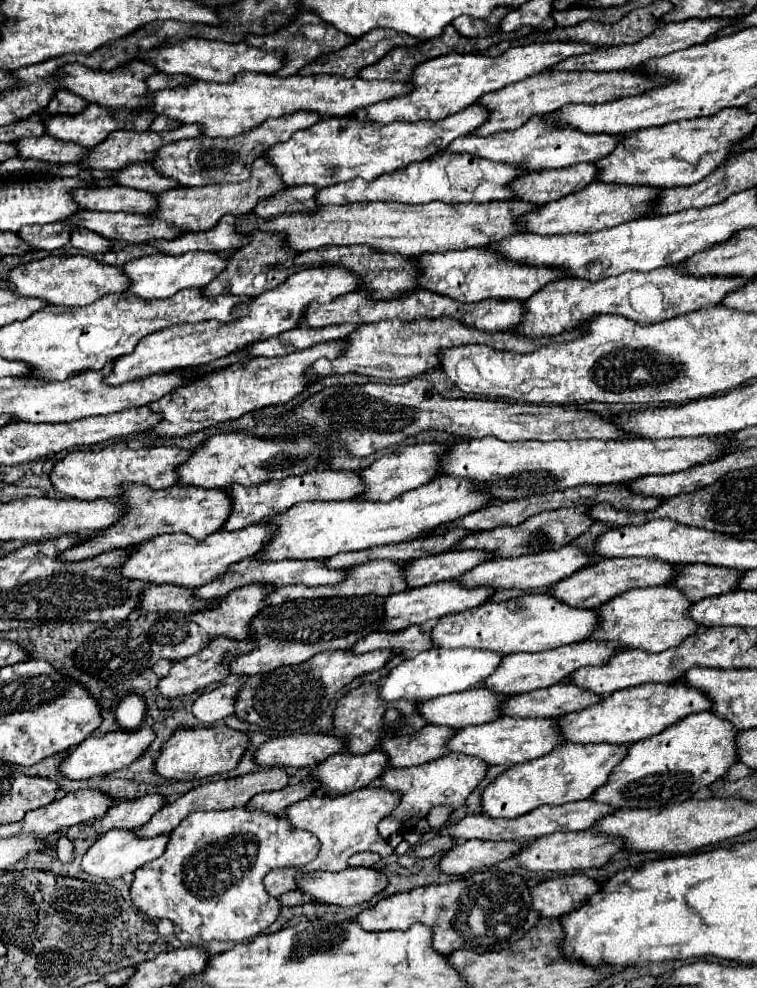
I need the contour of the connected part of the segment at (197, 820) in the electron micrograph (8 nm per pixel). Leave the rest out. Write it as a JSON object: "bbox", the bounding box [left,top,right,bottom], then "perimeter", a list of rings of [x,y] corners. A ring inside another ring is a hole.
{"bbox":[131,808,319,946],"perimeter":[[[249,808],[189,814],[189,818],[185,818],[185,822],[181,822],[169,838],[165,854],[135,872],[131,900],[149,918],[169,918],[175,926],[175,936],[183,946],[199,946],[211,940],[245,942],[267,930],[281,914],[281,902],[269,896],[263,886],[263,878],[275,868],[301,868],[313,862],[319,854],[317,836],[291,826],[285,816]]]}

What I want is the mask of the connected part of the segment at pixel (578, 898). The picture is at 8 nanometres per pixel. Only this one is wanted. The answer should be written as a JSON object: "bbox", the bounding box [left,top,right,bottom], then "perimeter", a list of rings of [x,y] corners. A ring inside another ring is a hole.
{"bbox":[533,874,601,916],"perimeter":[[[567,874],[561,878],[551,878],[537,884],[533,894],[533,908],[541,916],[563,916],[571,910],[581,908],[601,886],[585,874]]]}

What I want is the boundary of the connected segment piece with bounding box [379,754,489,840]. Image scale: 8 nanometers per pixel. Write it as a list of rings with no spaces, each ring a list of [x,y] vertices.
[[[449,754],[449,756],[437,758],[433,762],[413,766],[413,768],[389,768],[389,770],[385,770],[383,776],[379,778],[381,786],[385,786],[389,790],[401,790],[403,798],[401,798],[397,810],[379,822],[379,834],[387,840],[395,832],[401,832],[401,834],[411,832],[417,826],[417,822],[421,818],[425,818],[429,814],[429,810],[435,806],[449,806],[453,810],[461,808],[465,804],[467,796],[485,778],[487,770],[489,770],[487,762],[481,762],[479,758],[465,756],[465,754]]]

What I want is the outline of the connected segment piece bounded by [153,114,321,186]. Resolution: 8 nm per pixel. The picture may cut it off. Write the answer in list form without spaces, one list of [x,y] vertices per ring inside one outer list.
[[[291,114],[289,118],[269,118],[265,126],[253,130],[253,134],[245,134],[245,138],[207,138],[197,136],[191,140],[179,140],[163,146],[153,160],[153,166],[175,178],[183,186],[207,186],[207,184],[223,184],[223,182],[245,182],[251,178],[253,160],[263,156],[271,146],[279,142],[287,142],[293,132],[307,130],[321,120],[319,114]]]

